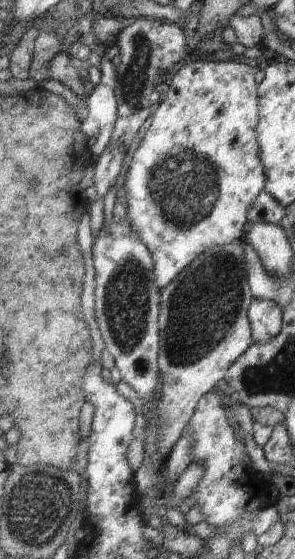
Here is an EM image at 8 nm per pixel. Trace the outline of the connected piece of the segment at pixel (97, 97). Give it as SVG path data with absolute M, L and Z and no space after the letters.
M108 45L106 55L102 57L102 80L88 101L90 117L83 123L85 132L98 141L93 148L94 155L99 158L111 145L119 120L119 99L116 97L118 68L114 67L111 59L115 51Z

